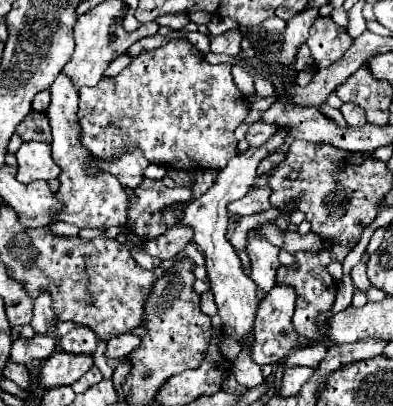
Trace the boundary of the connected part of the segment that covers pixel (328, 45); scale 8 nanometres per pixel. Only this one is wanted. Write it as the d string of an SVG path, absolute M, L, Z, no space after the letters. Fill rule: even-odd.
M318 17L310 29L310 37L306 45L310 47L316 69L326 69L350 49L354 39L348 35L344 27L338 27L330 17Z

